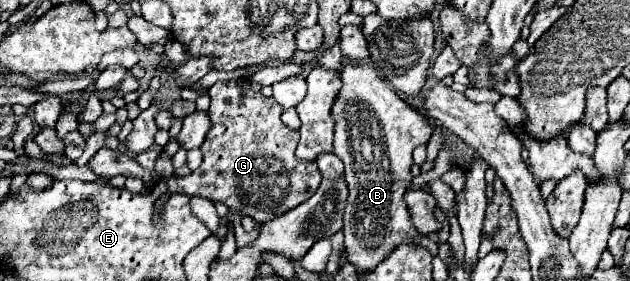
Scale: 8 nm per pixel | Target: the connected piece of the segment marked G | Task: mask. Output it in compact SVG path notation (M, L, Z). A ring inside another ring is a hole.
M231 80L217 82L209 88L211 106L207 114L211 120L211 130L201 144L203 164L189 176L163 178L155 170L141 168L127 152L107 148L101 148L93 156L89 168L97 176L105 178L123 174L141 178L143 182L165 182L171 192L223 202L225 206L239 210L243 216L247 214L255 218L257 224L289 212L317 192L321 184L321 172L317 164L301 164L295 158L299 132L287 128L281 122L283 108L273 98L267 98L261 92L253 92L249 87L249 80Z

